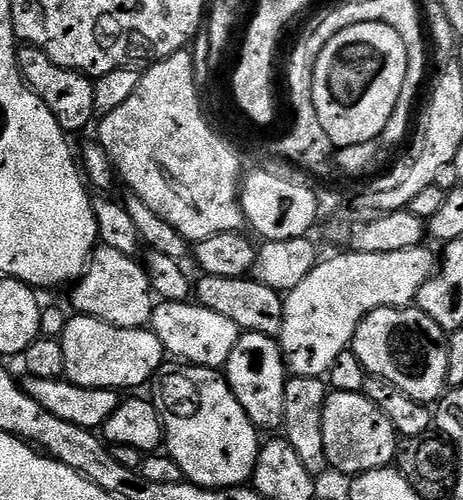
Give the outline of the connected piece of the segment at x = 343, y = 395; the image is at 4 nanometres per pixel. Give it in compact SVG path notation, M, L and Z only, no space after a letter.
M329 391L322 410L322 446L326 450L328 468L345 472L348 478L387 468L396 459L398 437L390 418L363 392Z

